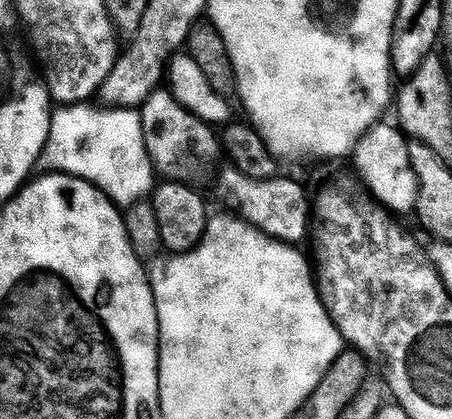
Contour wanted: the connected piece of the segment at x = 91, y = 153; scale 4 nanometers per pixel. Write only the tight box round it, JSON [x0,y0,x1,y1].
[37,106,155,207]

